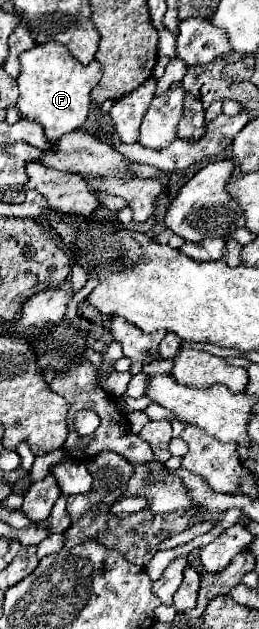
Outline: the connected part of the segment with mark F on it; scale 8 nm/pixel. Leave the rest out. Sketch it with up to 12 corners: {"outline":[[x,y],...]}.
{"outline":[[57,41],[19,59],[17,107],[49,143],[75,131],[101,79]]}

